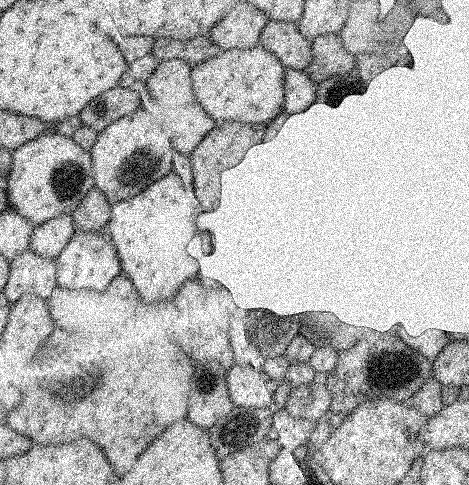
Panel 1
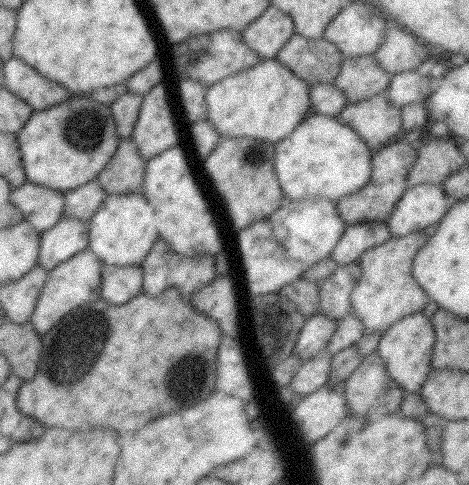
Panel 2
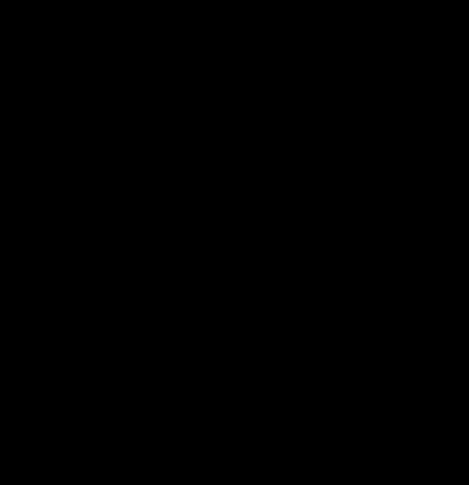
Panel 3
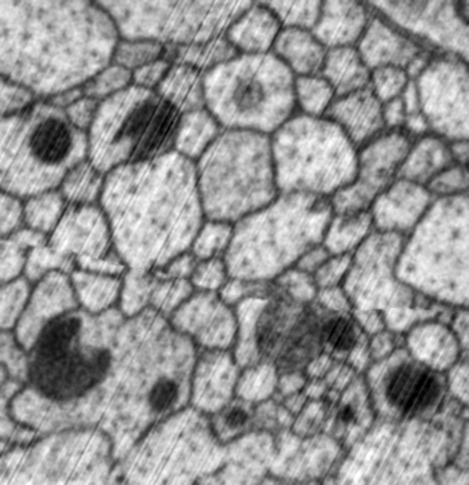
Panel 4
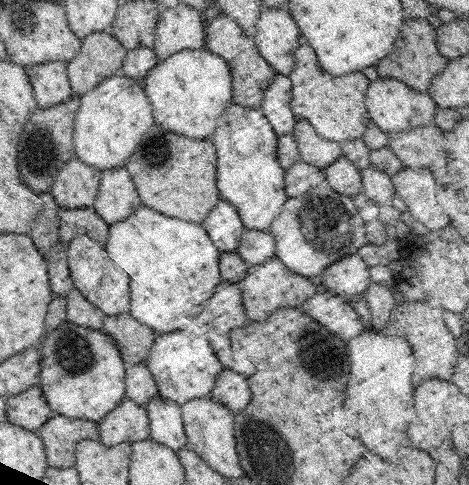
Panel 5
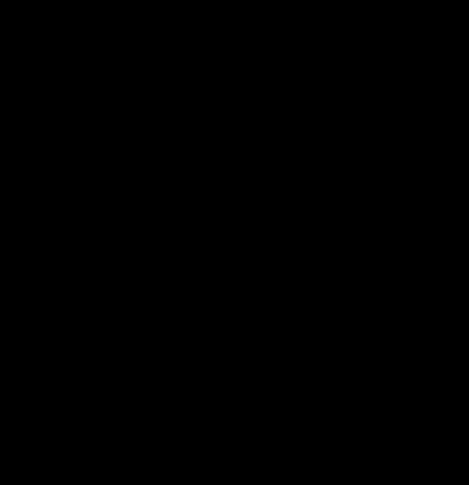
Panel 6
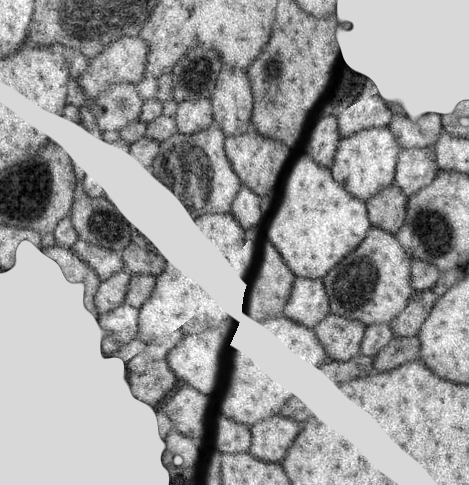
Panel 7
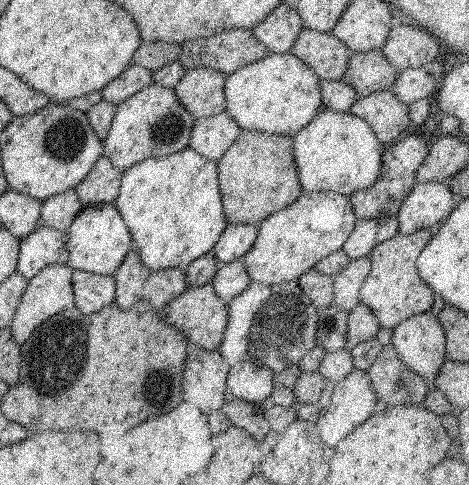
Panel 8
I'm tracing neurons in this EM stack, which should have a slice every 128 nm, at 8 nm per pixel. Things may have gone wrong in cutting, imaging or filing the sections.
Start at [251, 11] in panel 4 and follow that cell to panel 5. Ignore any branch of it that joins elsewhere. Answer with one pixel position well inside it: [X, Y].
[49, 80]

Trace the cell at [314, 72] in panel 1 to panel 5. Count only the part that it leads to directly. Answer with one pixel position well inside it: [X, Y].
[134, 24]

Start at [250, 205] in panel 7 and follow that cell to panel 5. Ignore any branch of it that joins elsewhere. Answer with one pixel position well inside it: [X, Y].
[257, 247]

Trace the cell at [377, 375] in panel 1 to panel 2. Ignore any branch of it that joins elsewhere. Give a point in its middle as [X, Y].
[372, 395]

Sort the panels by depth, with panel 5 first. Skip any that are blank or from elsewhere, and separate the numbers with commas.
5, 2, 8, 4, 7, 1

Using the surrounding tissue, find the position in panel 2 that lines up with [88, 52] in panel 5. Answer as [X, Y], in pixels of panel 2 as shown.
[320, 47]

